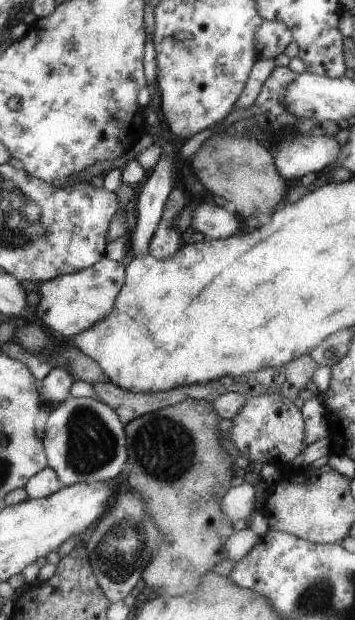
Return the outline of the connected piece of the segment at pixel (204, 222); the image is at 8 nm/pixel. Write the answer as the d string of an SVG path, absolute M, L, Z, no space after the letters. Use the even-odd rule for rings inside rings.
M201 202L193 213L191 226L203 233L207 239L219 239L238 233L239 221L235 214L223 207Z

